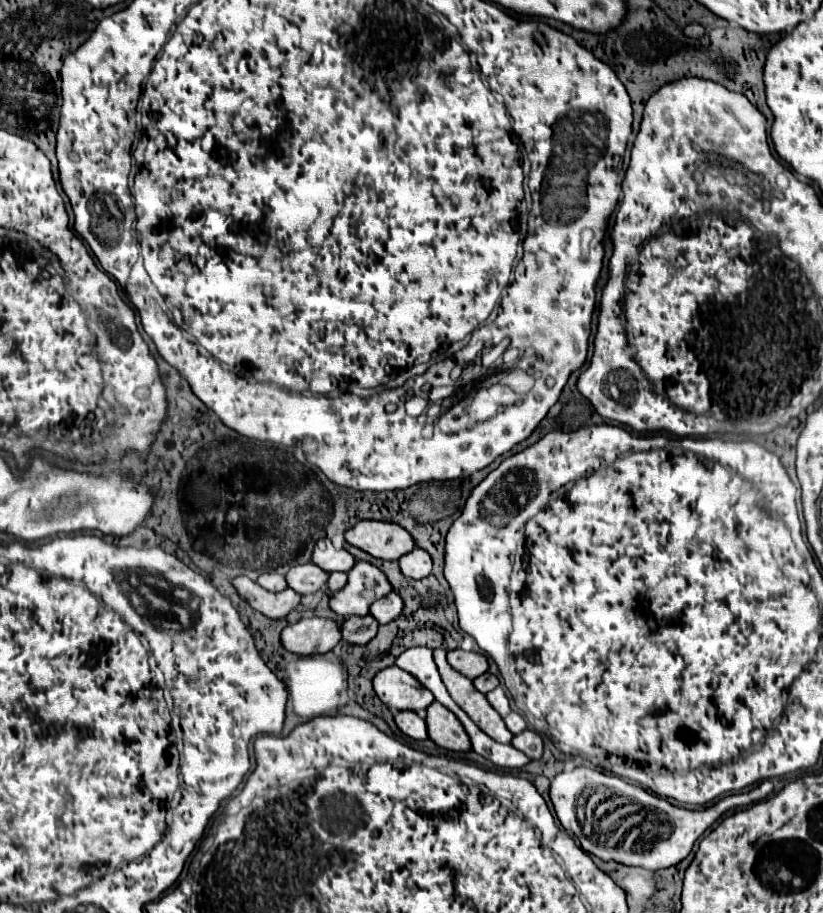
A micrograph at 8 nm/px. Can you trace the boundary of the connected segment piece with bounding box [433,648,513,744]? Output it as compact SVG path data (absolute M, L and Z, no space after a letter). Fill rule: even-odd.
M437 648L433 650L433 660L439 668L441 680L447 688L447 692L451 694L451 698L459 704L459 708L463 712L467 712L467 716L485 732L489 734L493 740L501 742L501 744L509 744L513 734L505 728L503 718L491 708L491 704L487 702L487 698L483 694L479 694L473 686L469 678L463 678L461 674L455 674L455 670L451 670L447 666L445 660L445 650Z

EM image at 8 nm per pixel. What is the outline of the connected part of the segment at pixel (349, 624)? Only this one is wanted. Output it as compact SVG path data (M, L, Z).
M369 614L345 618L345 622L341 624L341 642L367 644L371 638L375 638L377 626L379 624L375 624L375 618L371 618Z

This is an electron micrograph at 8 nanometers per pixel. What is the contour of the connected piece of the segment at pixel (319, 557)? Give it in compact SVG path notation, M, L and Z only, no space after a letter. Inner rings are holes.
M323 538L315 544L311 562L325 572L347 572L355 564L355 558L347 550L337 550L329 538Z

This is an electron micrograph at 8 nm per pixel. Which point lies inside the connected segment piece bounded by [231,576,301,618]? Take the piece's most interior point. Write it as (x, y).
(271, 604)

